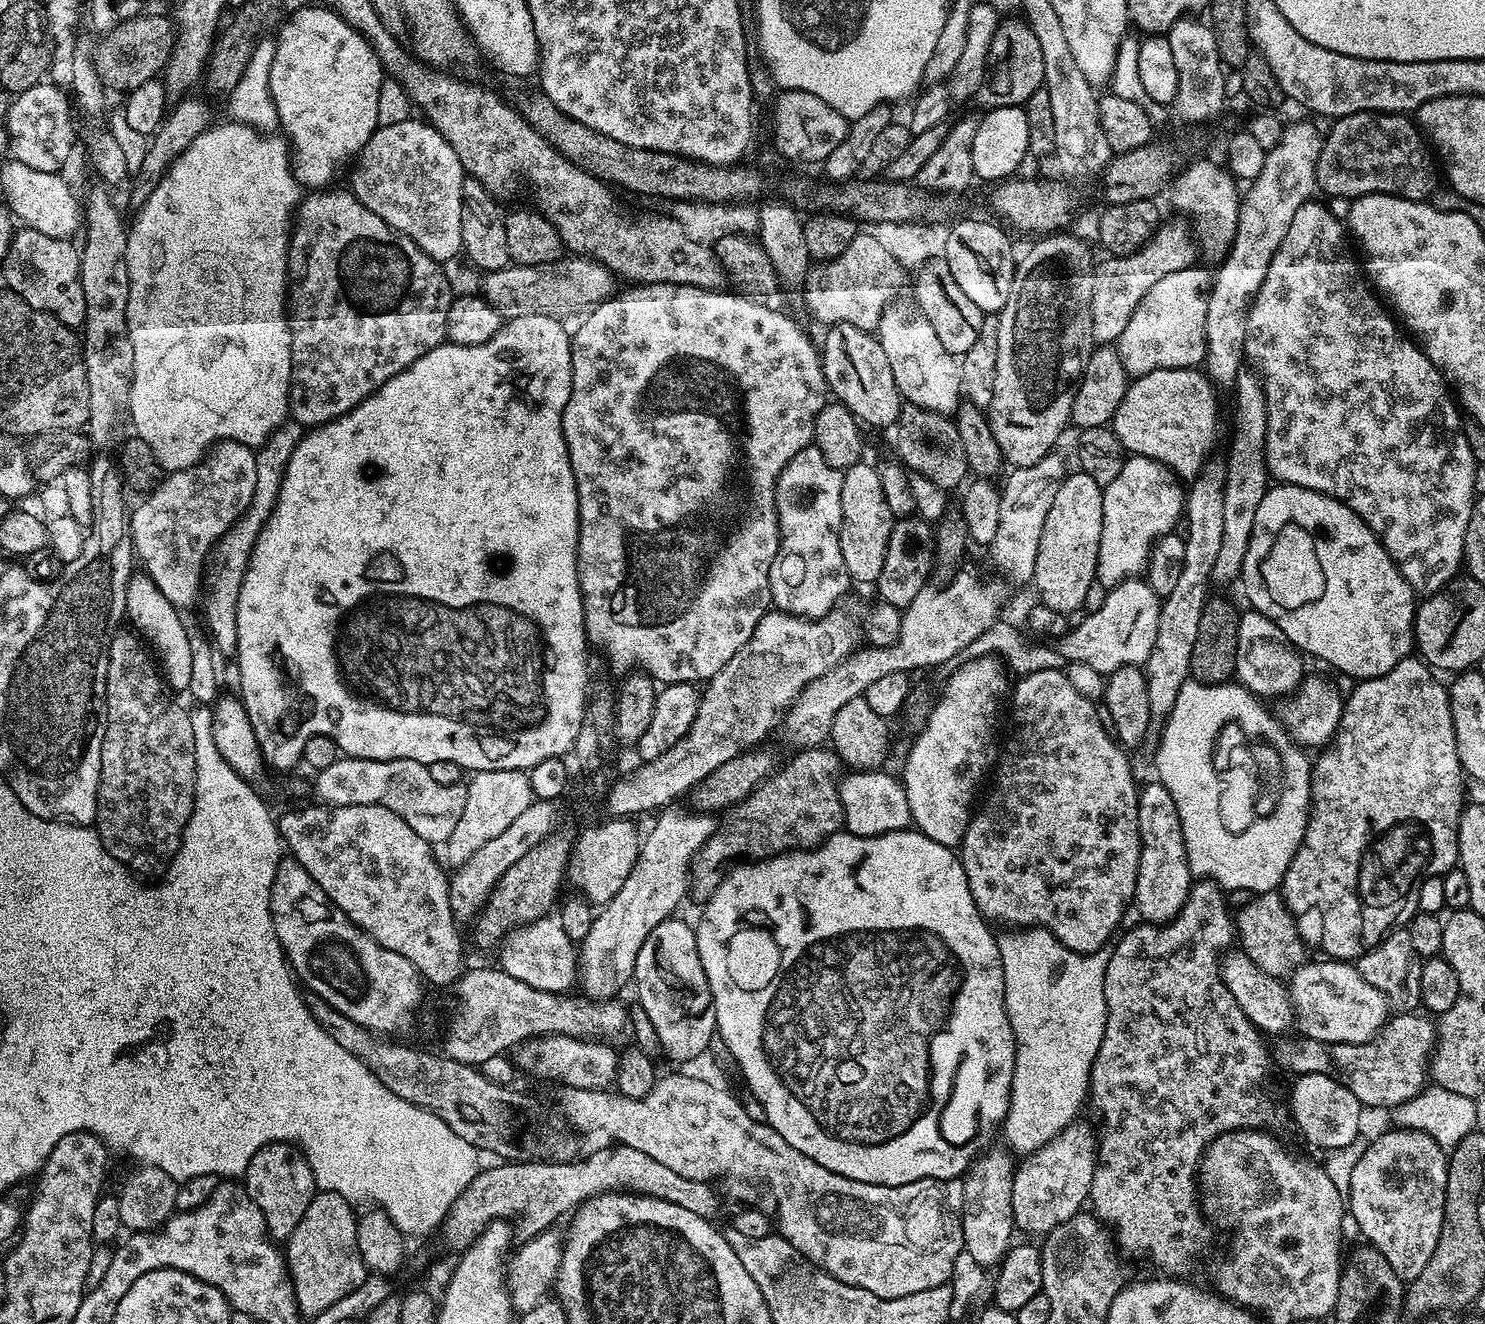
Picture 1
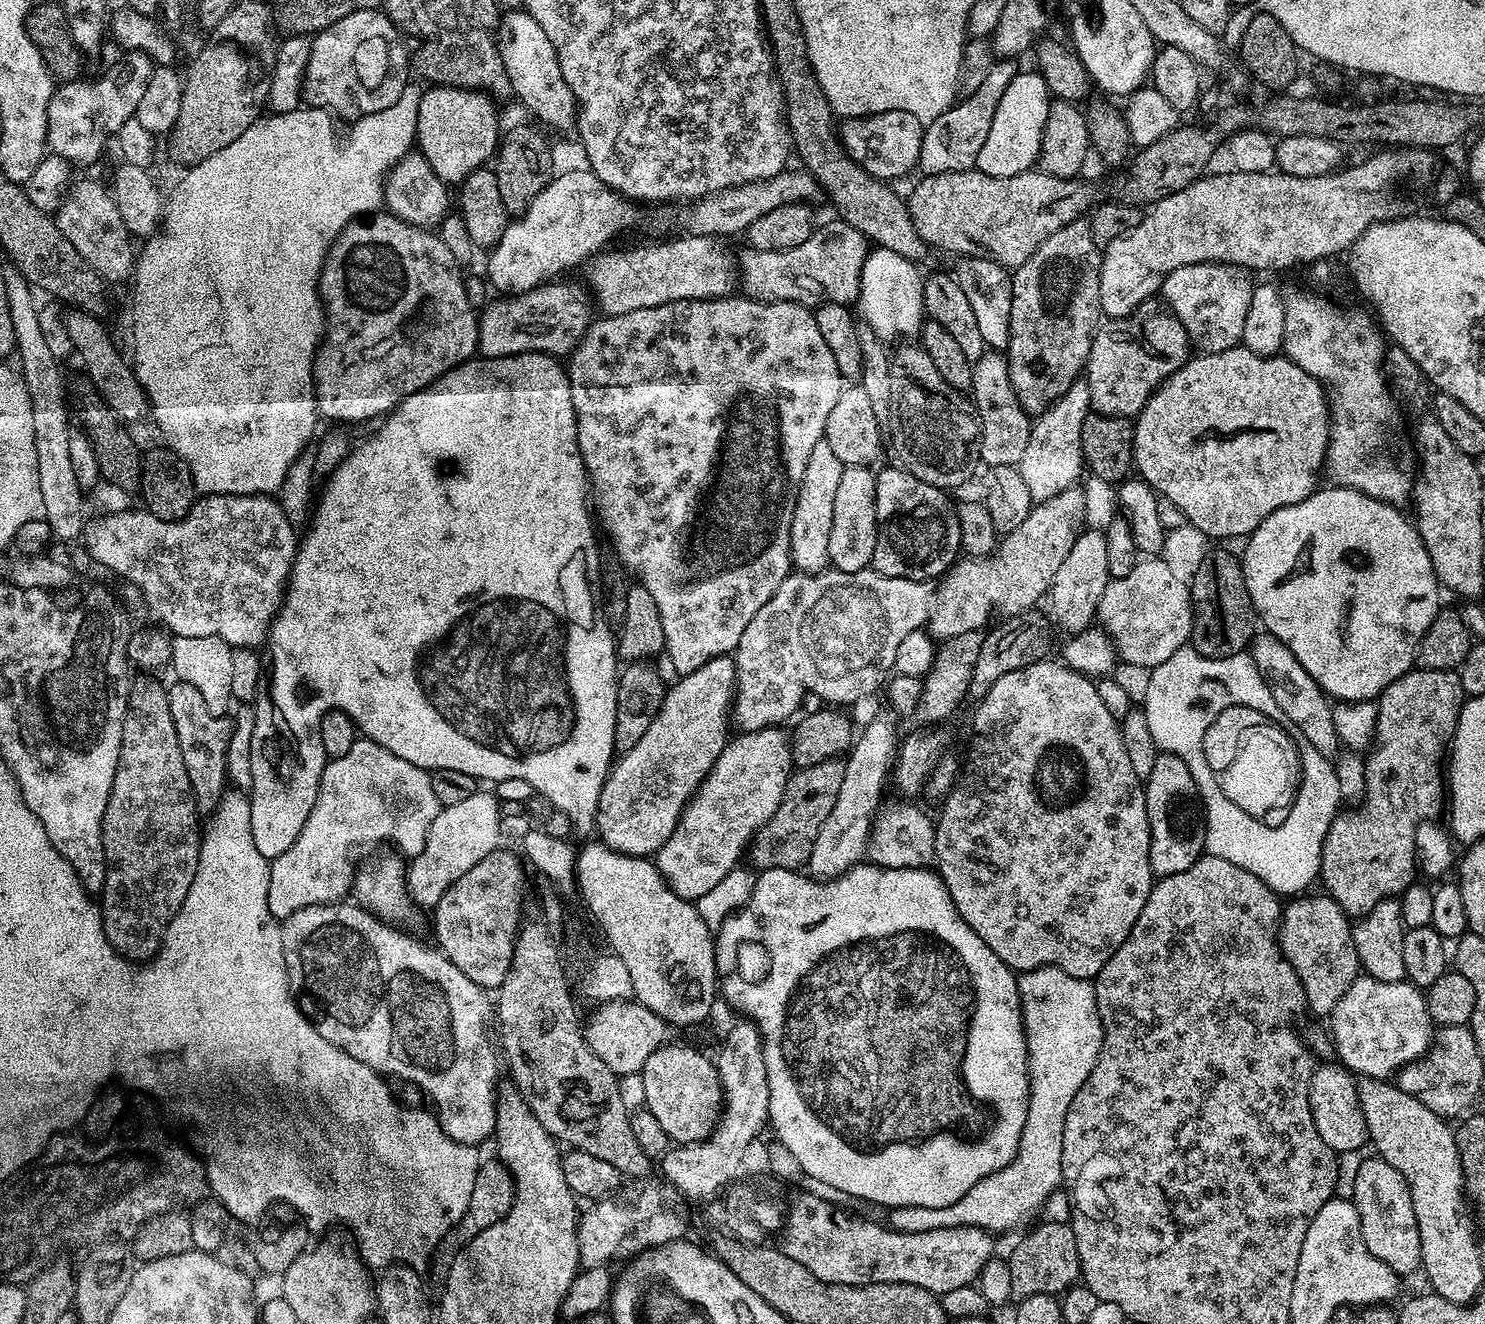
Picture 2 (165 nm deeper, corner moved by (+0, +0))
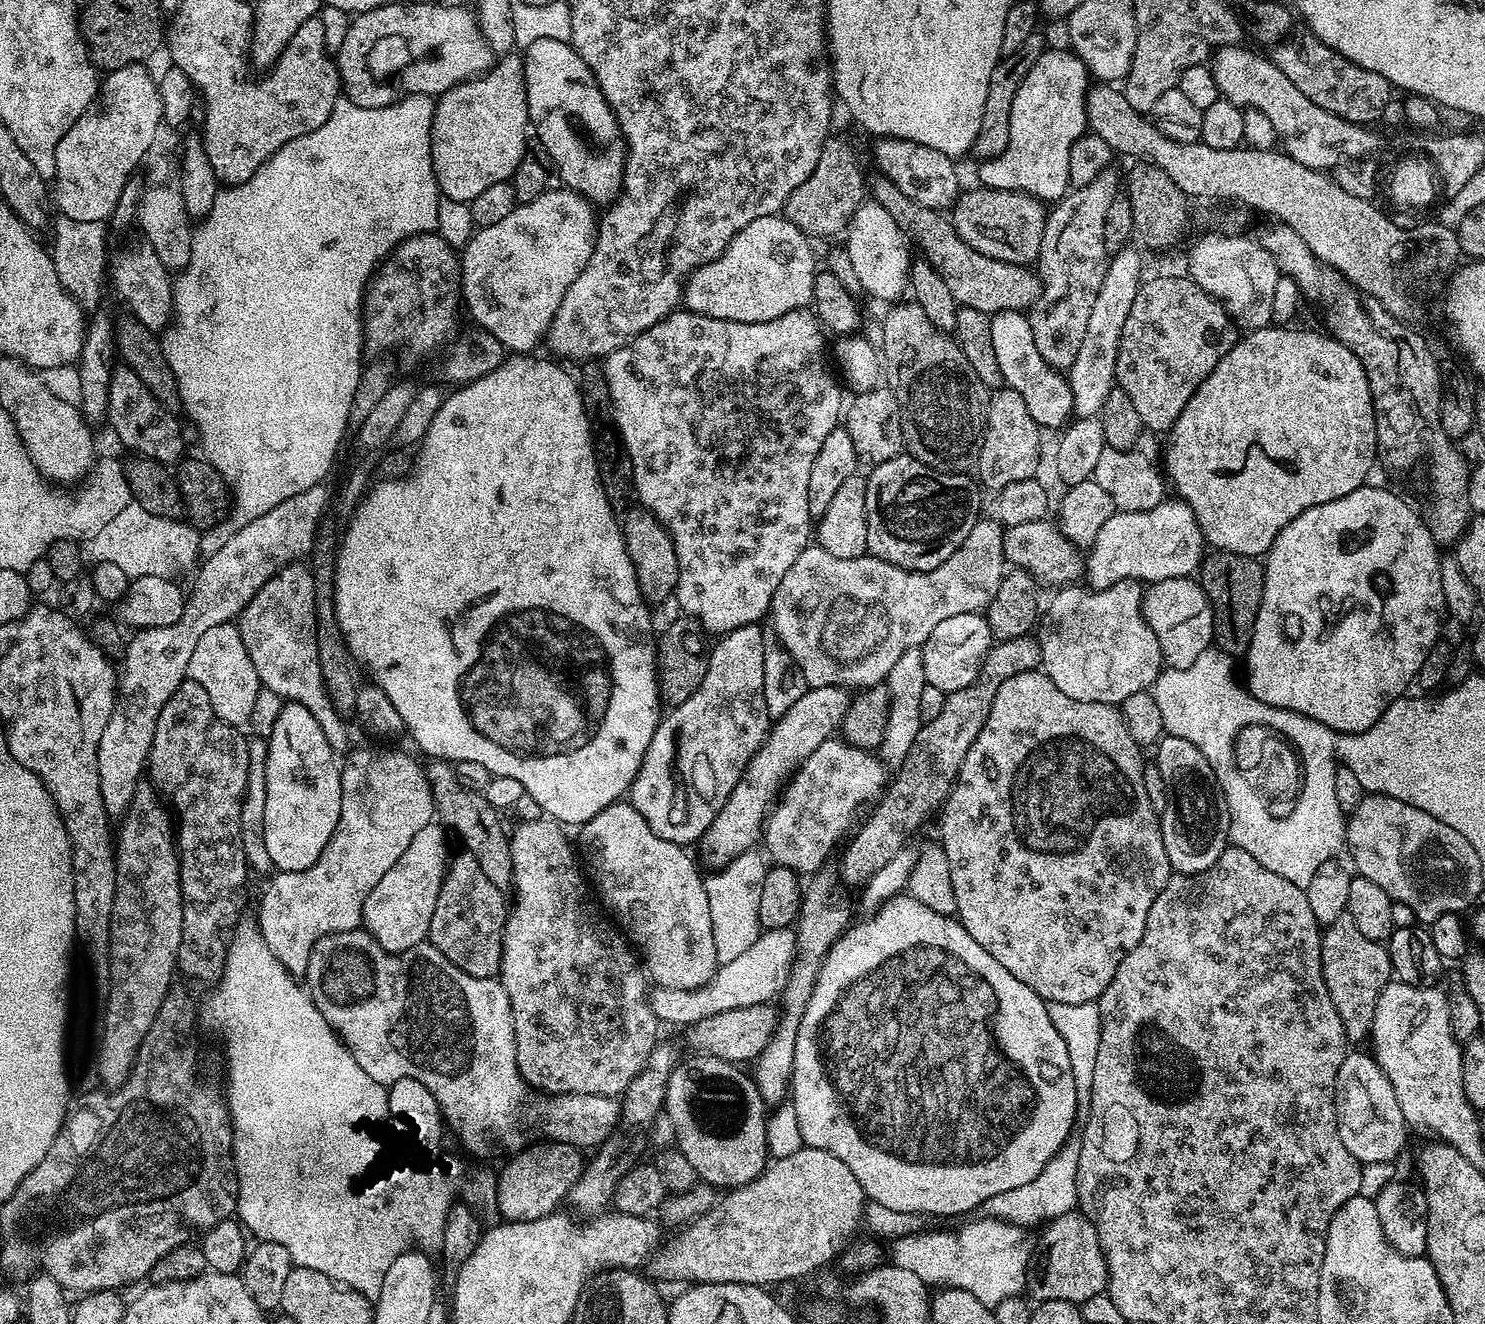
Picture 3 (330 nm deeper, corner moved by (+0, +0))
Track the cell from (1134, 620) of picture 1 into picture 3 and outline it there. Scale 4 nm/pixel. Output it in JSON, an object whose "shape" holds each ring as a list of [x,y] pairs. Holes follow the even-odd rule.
{"shape":[[[1191,575],[1167,578],[1165,581],[1149,583],[1143,589],[1141,598],[1141,614],[1154,632],[1161,647],[1163,663],[1169,668],[1185,668],[1191,666],[1197,660],[1198,654],[1209,651],[1212,639],[1212,607],[1206,598],[1206,594],[1200,589],[1199,583]]]}

